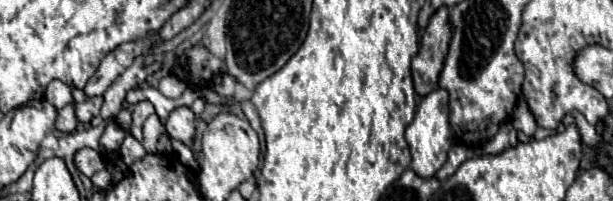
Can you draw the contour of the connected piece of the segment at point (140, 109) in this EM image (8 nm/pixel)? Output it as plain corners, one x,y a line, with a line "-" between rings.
142,101
142,103
132,105
132,107
130,107
128,103
124,103
124,107
132,111
132,127
130,127
130,133
132,133
138,141
142,141
142,123
144,123
144,119
146,119
148,115
155,113
152,103

